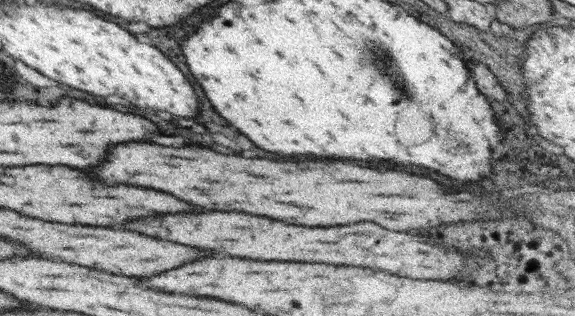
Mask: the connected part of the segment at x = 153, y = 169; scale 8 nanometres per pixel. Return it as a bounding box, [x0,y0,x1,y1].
[89,142,501,232]

